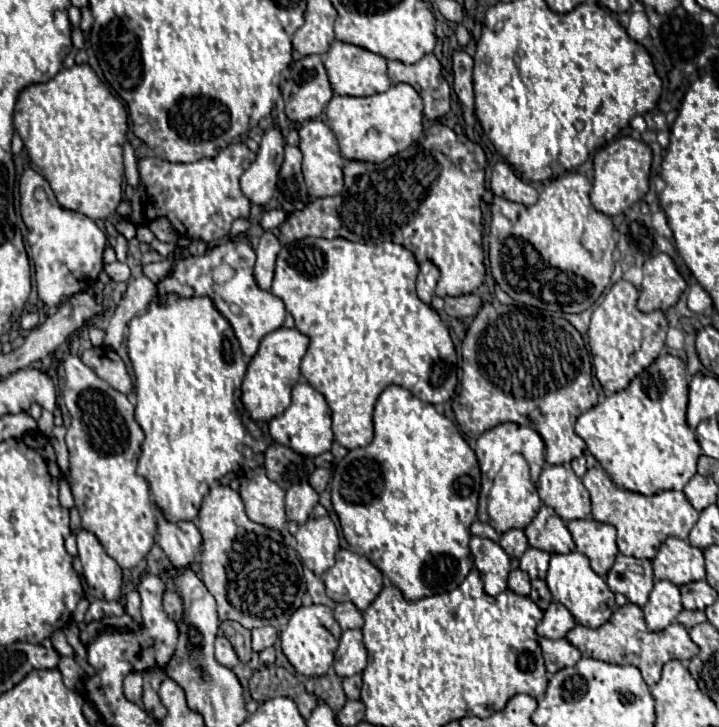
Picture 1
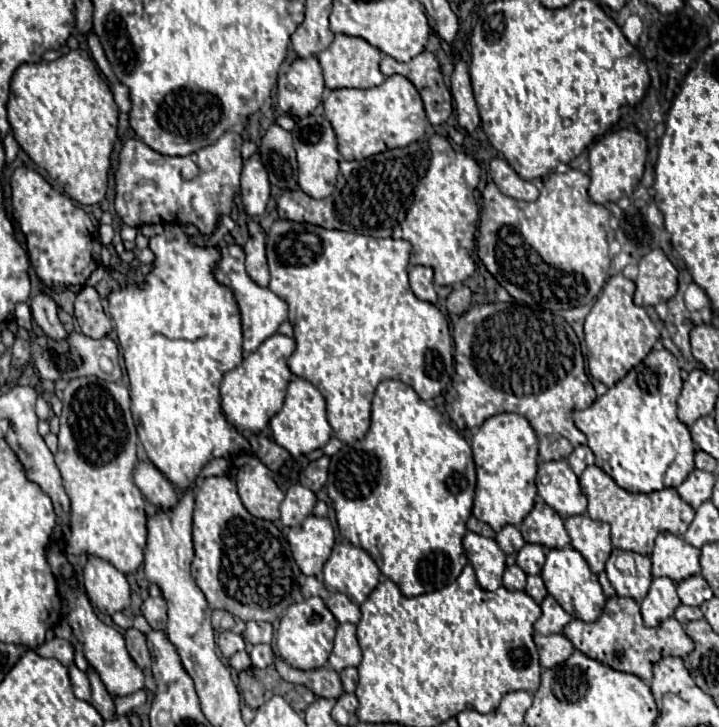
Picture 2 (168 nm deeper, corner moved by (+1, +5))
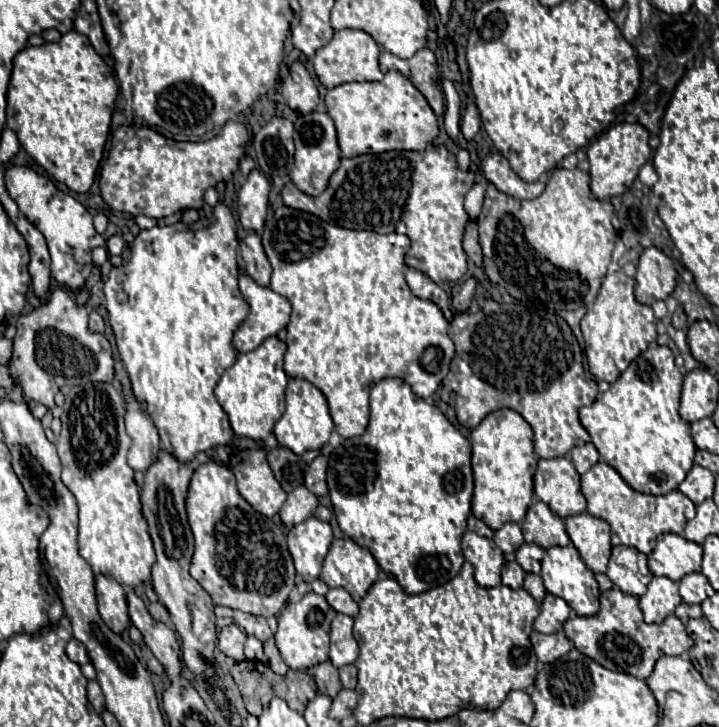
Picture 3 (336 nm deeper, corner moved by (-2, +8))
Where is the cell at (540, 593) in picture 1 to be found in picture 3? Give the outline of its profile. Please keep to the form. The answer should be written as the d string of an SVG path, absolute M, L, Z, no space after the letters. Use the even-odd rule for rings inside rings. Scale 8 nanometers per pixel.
M525 574L525 584L523 584L523 588L535 598L535 602L537 604L541 604L541 600L545 598L545 586L543 586L543 580L541 580L541 576L537 576L537 574Z

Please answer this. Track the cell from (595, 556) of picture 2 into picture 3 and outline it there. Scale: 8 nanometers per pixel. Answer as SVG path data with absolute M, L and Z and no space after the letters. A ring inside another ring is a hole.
M587 512L565 518L565 526L583 562L593 572L605 572L611 556L611 526Z

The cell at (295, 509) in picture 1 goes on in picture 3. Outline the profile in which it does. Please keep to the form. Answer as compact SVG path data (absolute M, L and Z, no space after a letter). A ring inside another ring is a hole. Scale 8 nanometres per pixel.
M297 486L285 500L279 516L283 520L283 524L287 528L299 524L301 520L307 520L309 516L313 516L315 508L317 508L319 500L315 494L311 494L305 486Z

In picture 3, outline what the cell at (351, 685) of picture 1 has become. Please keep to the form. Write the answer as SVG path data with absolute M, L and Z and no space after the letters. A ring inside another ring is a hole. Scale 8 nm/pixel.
M347 664L347 666L341 666L339 668L339 676L341 676L341 682L343 682L343 688L355 688L357 684L357 668L355 664Z

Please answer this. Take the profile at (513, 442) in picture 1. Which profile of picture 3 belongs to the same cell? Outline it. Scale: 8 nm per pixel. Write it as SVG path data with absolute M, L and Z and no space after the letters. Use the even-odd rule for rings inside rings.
M509 408L495 410L483 418L483 422L471 430L471 465L475 474L473 514L485 520L489 528L499 530L507 522L521 522L533 502L533 474L537 458L533 450L533 430L519 412Z

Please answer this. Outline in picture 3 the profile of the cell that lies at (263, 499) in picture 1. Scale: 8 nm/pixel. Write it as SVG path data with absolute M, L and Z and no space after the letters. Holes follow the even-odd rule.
M241 450L229 460L241 496L263 516L275 516L287 494L275 480L263 450Z

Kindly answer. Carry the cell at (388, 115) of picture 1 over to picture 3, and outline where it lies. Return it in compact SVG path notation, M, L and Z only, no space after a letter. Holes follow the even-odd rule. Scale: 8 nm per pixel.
M387 72L381 82L349 82L327 90L327 114L339 128L339 148L345 158L389 150L425 150L439 134L437 118L425 96L401 72Z

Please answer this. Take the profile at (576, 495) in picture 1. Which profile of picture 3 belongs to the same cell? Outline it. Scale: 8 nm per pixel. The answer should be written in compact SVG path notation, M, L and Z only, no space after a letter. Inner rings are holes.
M565 456L539 460L535 472L535 494L561 518L581 514L587 508L587 500L581 494L579 474L573 462Z

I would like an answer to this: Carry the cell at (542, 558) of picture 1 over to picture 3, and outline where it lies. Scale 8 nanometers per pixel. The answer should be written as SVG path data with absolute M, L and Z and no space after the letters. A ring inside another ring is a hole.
M523 544L517 550L517 564L525 570L525 572L533 572L539 574L541 572L541 560L543 560L545 550L537 544Z

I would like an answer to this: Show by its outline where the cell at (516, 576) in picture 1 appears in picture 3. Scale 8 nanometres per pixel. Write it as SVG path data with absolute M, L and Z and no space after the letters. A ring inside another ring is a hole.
M505 562L501 578L503 578L505 586L509 586L509 588L521 588L525 572L523 572L523 568L517 562Z

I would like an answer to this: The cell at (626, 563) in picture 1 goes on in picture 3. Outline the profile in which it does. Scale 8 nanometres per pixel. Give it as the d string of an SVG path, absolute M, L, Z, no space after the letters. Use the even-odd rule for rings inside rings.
M613 546L613 554L609 560L609 568L605 572L609 576L609 580L621 588L625 594L633 594L633 596L641 596L647 590L647 584L651 582L653 574L647 566L647 556L641 554L639 550L633 548L625 548L625 546ZM619 554L627 554L631 556L629 564L619 564L617 556Z

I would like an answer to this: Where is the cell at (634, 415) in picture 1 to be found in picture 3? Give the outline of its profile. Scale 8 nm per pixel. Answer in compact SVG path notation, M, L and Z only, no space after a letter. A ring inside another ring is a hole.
M653 344L637 360L633 360L633 364L629 364L629 368L619 376L617 382L611 384L611 388L605 394L599 394L591 406L585 406L579 410L581 424L589 432L601 458L609 466L613 466L621 474L621 478L637 492L667 494L685 480L687 472L693 466L697 446L693 444L693 438L689 432L691 426L677 412L681 386L683 386L683 374L675 366L673 352L667 346Z

